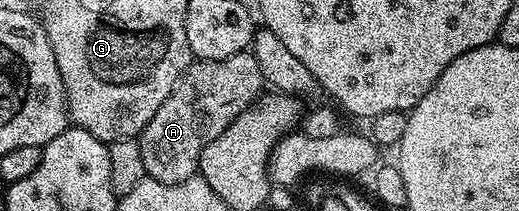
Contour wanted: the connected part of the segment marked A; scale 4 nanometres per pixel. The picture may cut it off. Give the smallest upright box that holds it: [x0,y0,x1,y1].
[140,51,265,184]

